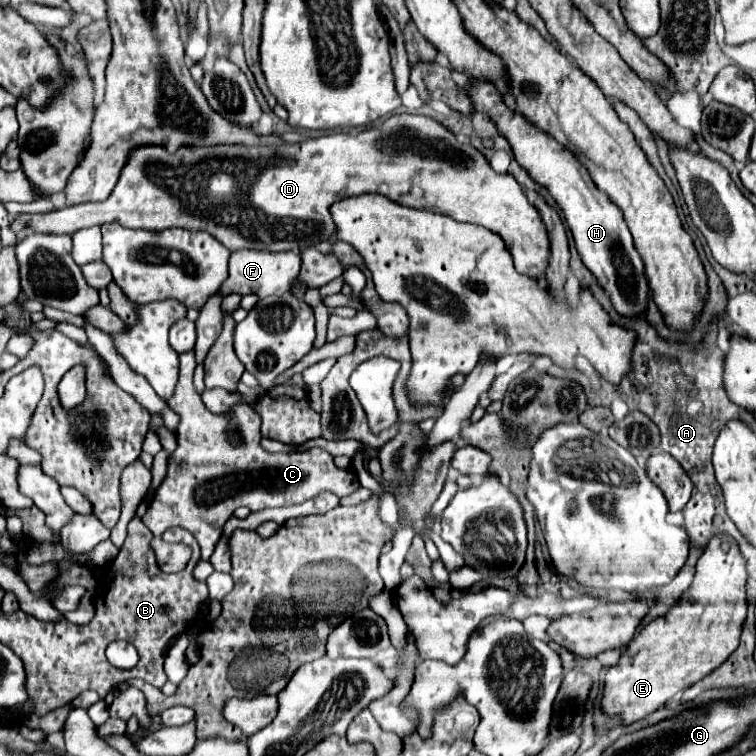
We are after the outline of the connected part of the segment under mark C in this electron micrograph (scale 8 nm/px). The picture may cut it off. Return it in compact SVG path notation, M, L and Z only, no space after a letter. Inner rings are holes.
M189 351L189 353L181 353L181 355L179 355L179 381L177 381L177 387L175 387L175 395L167 401L167 405L181 417L181 423L179 423L179 429L177 429L177 443L179 443L179 445L177 445L177 451L169 457L167 475L165 475L163 483L159 485L159 489L155 491L155 497L153 497L149 509L147 509L145 517L143 517L145 525L153 531L155 537L159 537L159 535L161 535L165 529L169 529L169 527L183 527L183 529L187 529L187 531L197 539L197 543L199 543L199 547L201 547L201 559L207 561L207 559L211 557L213 549L215 549L215 543L219 541L219 537L221 537L221 533L223 533L223 523L233 515L233 511L235 511L237 507L249 507L251 511L261 511L261 509L267 509L267 507L287 507L287 505L297 505L297 503L303 503L303 501L307 501L307 499L319 495L321 491L333 491L333 493L337 493L337 497L345 497L345 495L353 493L355 489L359 489L359 481L357 481L355 473L353 473L353 471L341 471L341 469L337 469L337 467L333 465L333 455L327 453L327 451L323 451L323 449L319 449L319 447L315 447L315 449L307 449L307 451L291 451L291 453L269 453L269 451L265 451L265 449L261 447L261 433L259 433L261 417L259 417L249 405L245 405L245 403L237 403L237 405L233 405L233 407L229 409L227 415L215 415L215 413L211 413L211 411L203 405L201 397L197 395L197 391L195 391L195 387L193 387L193 369L195 369L195 365L197 365L197 361L195 361L195 357L193 357L193 351ZM227 433L231 433L231 435L239 435L239 441L241 441L241 443L239 443L239 445L233 445L233 443L229 441Z

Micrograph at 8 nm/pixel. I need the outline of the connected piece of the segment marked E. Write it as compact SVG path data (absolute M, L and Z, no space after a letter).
M717 533L699 557L695 579L685 597L665 617L645 625L621 653L617 665L609 667L601 711L607 717L619 717L621 725L627 727L717 669L739 645L747 613L745 583L747 573L735 539Z

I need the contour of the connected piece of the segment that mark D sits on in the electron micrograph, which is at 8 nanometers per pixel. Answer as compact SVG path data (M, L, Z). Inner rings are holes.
M391 115L381 127L371 127L357 135L335 133L319 139L305 139L299 143L275 145L273 149L265 145L209 145L205 149L177 149L177 153L169 153L163 145L139 145L129 153L129 163L121 169L121 177L109 195L109 199L101 203L79 203L73 207L55 209L41 215L21 215L11 223L13 233L33 231L33 233L55 233L55 235L73 235L79 229L103 223L121 223L131 229L145 231L161 231L169 227L185 227L185 229L201 229L211 233L217 241L221 241L229 251L237 249L259 249L259 251L299 251L301 247L317 245L321 241L329 241L335 237L335 223L331 219L329 207L335 201L341 201L351 195L361 193L383 193L391 201L399 205L425 209L441 215L449 215L461 223L483 225L489 231L501 235L507 249L513 255L515 269L519 273L527 273L533 277L545 275L545 267L549 261L549 239L541 215L533 205L529 205L525 193L519 183L509 173L497 173L487 163L485 155L457 141L457 137L439 121L425 115ZM421 143L431 147L431 153L421 149ZM229 161L277 161L265 167L257 179L247 175L233 175L233 183L229 183Z

